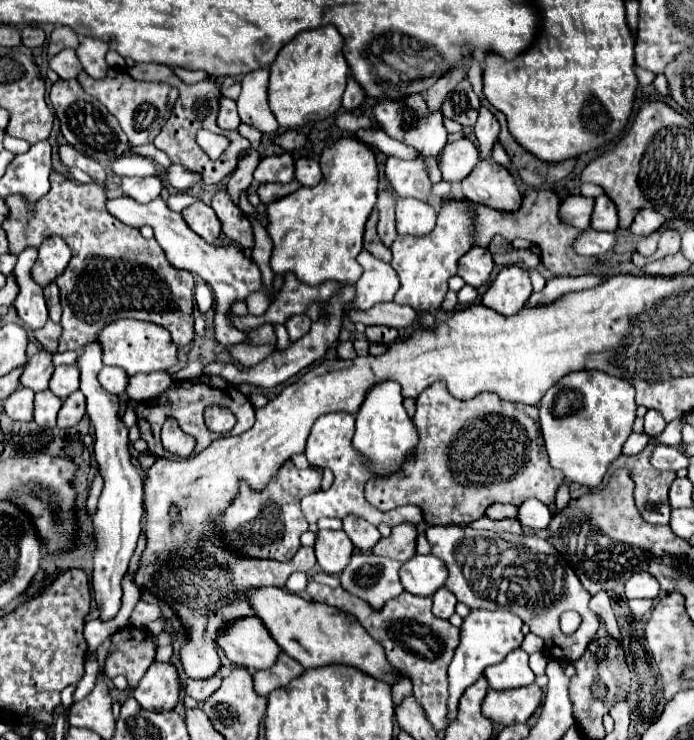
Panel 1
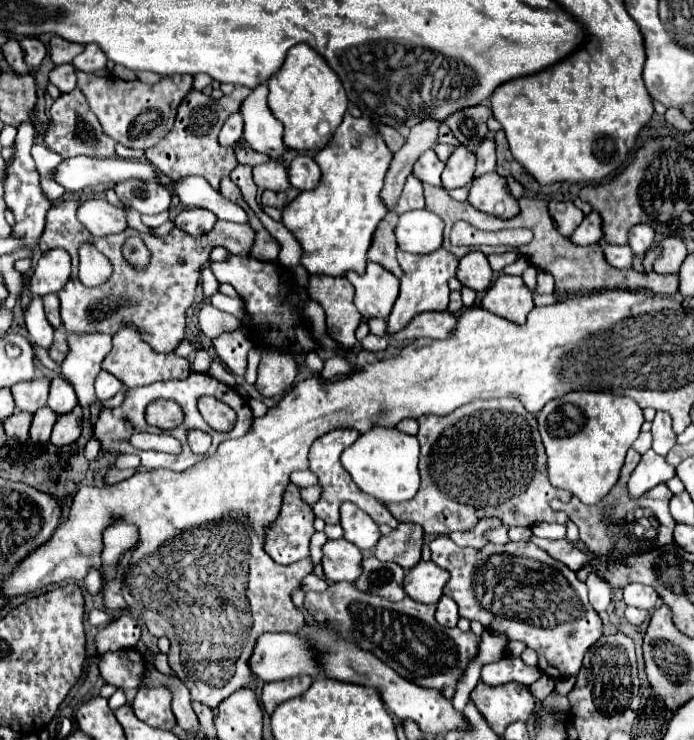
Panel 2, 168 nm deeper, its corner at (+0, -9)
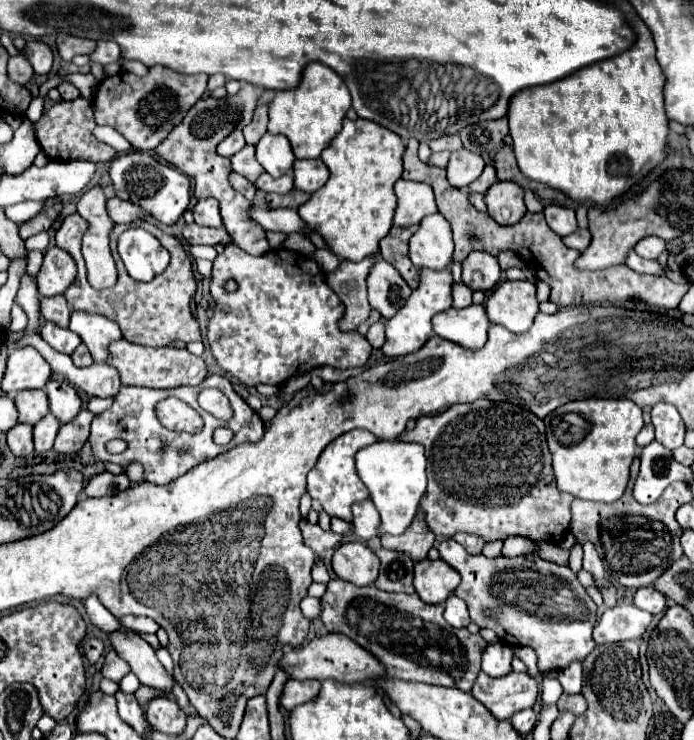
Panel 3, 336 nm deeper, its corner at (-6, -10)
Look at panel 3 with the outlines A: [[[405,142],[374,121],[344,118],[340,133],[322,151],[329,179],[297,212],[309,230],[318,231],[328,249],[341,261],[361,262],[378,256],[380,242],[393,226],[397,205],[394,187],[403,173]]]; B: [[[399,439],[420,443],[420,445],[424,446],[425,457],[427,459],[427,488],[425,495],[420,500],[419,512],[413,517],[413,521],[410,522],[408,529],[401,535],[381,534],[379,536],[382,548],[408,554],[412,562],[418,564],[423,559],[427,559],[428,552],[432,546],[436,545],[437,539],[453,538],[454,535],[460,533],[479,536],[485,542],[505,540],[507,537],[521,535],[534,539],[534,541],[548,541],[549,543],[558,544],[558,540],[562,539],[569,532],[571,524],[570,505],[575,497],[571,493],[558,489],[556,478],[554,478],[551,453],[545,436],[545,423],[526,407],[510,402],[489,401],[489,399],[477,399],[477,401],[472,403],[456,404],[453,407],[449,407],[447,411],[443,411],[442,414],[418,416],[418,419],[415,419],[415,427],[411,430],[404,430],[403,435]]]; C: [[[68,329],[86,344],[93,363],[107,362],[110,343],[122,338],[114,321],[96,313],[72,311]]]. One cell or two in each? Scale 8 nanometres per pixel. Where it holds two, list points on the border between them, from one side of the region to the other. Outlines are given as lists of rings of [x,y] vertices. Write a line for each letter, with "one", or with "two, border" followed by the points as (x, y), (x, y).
A: one
B: two, border (419, 512), (423, 514), (426, 526), (436, 539)
C: one

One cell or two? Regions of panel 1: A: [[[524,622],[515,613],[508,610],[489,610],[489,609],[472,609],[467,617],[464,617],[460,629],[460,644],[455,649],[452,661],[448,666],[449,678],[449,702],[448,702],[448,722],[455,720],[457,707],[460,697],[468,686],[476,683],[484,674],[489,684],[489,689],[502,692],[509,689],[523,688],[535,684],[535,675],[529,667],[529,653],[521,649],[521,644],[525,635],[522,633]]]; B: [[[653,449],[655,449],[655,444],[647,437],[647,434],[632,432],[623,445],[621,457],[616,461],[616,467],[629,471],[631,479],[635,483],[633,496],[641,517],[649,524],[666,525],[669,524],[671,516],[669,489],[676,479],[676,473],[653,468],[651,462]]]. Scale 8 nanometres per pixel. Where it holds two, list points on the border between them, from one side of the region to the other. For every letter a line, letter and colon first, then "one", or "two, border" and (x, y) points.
A: two, border (520, 648), (514, 648), (501, 660), (490, 664), (483, 671), (484, 673)
B: two, border (651, 441), (636, 454), (622, 454)

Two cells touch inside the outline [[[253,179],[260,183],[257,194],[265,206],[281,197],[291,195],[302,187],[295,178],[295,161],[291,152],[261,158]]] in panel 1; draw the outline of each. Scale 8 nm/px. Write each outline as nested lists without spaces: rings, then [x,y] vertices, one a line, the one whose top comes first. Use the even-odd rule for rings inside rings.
[[[291,152],[260,159],[253,174],[258,183],[289,183],[295,179],[295,161]]]
[[[293,179],[289,183],[261,183],[258,187],[257,194],[262,205],[268,206],[272,201],[277,201],[281,197],[291,195],[302,187],[298,180]]]

